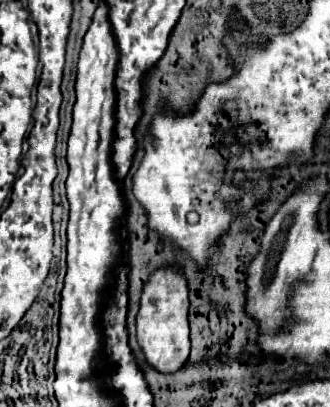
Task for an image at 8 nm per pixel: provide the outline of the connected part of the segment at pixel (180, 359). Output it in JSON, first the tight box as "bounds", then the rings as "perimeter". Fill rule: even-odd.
{"bounds":[137,268,189,374],"perimeter":[[[173,268],[157,270],[143,288],[141,308],[137,314],[137,342],[147,364],[159,374],[175,374],[189,358],[189,298],[187,282]]]}

